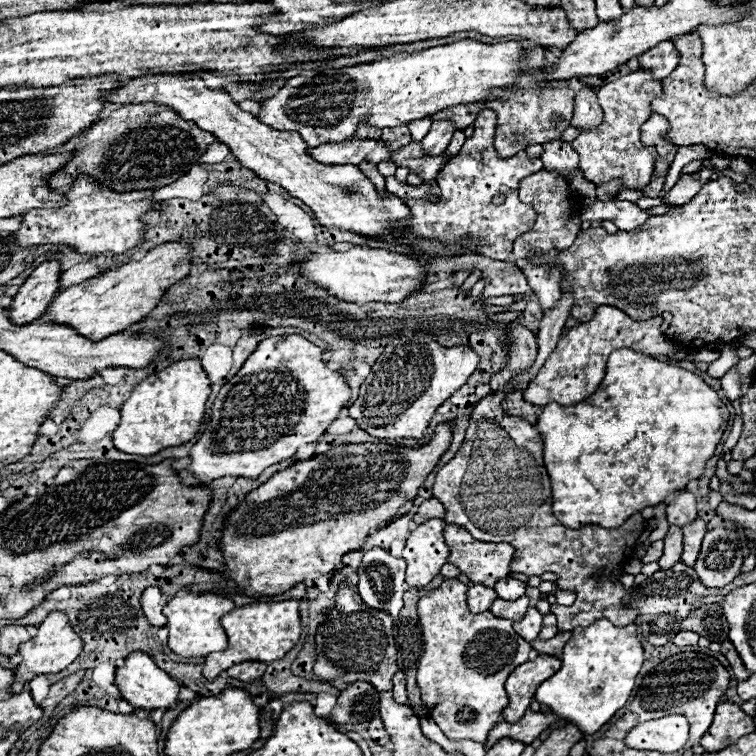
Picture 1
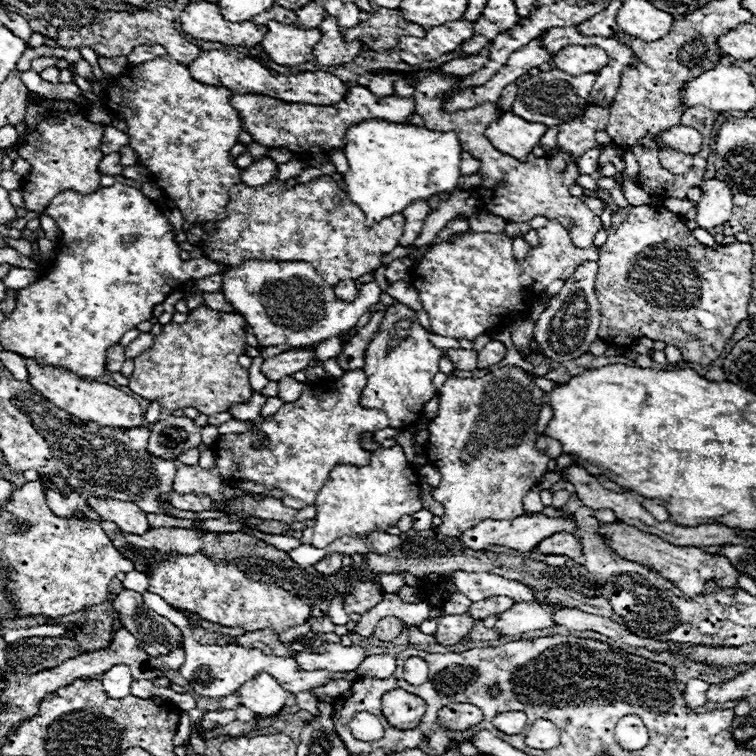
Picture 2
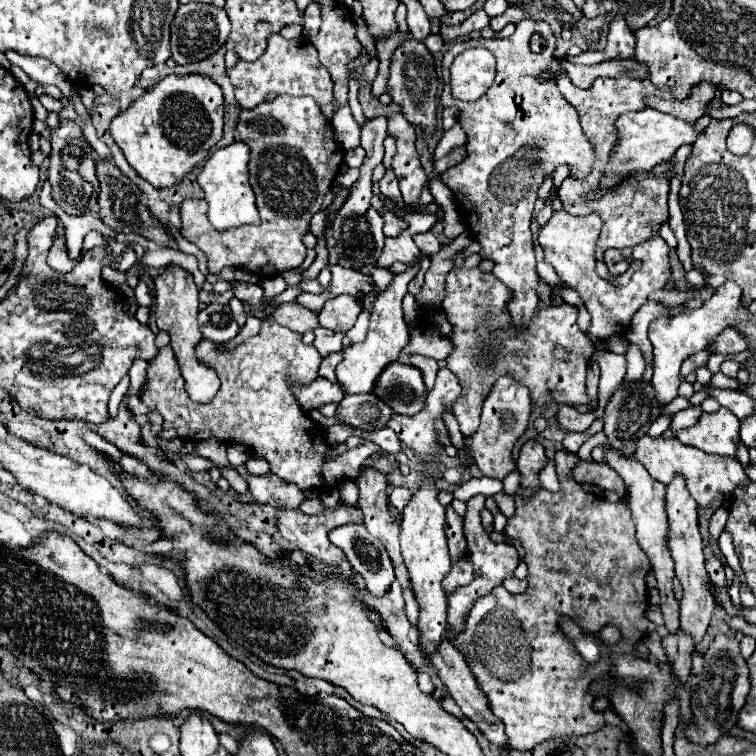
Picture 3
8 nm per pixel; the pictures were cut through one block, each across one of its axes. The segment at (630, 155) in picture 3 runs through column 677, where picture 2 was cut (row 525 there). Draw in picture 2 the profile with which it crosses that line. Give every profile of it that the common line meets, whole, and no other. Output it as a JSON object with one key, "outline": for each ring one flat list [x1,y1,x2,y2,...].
{"outline":[[88,500,90,508,94,508,104,520,112,520,118,524,120,530,128,534,146,534,150,530,150,524,146,520,146,514,132,502,120,502,120,500]]}

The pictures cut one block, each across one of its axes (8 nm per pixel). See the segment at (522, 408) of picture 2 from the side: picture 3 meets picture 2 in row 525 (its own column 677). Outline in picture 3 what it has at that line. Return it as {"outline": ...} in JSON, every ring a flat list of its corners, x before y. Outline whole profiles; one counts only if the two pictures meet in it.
{"outline":[[642,436,638,440,636,458,646,466,652,478,660,482,670,482,674,476,682,476,686,486,690,488,690,496,696,500,700,510,720,504,724,498,732,498,734,488,748,486,750,478,746,476,742,464,736,458,726,458,718,454,706,454,700,448,686,446,678,440,664,440,664,438,650,438]]}

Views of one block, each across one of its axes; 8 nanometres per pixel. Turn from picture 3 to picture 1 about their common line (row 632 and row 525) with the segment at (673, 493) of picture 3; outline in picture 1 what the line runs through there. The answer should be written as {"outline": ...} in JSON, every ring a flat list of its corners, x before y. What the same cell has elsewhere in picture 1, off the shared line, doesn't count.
{"outline":[[694,520,692,524,684,526,682,532,684,532,682,562,684,562,686,566,694,566,694,564,696,564,696,558,698,558,698,552,700,552,702,538,704,538,704,534,708,532,708,528,706,528,706,524,704,524,702,520]]}

